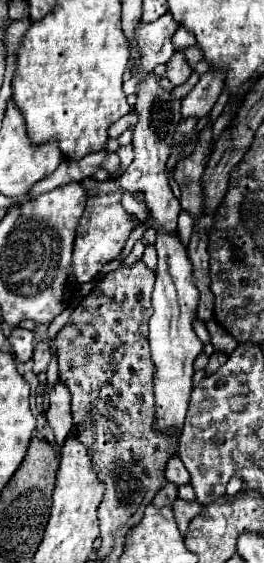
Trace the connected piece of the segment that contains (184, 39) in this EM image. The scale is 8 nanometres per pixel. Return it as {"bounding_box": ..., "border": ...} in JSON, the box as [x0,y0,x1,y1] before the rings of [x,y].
{"bounding_box":[173,27,195,49],"border":[[[179,27],[177,33],[173,35],[173,47],[175,49],[185,49],[185,47],[191,47],[191,45],[195,45],[195,35],[187,33],[183,27]]]}

